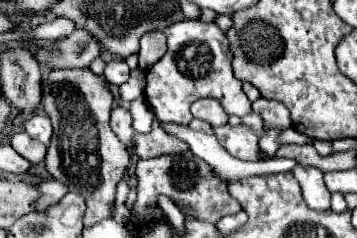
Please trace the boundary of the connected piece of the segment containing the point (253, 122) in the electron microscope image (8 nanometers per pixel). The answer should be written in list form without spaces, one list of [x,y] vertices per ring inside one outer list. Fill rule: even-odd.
[[[248,114],[248,116],[244,116],[242,118],[242,122],[244,124],[248,124],[248,128],[252,128],[256,134],[258,134],[258,138],[262,138],[264,134],[266,134],[266,128],[264,128],[264,120],[258,116],[258,114]]]

